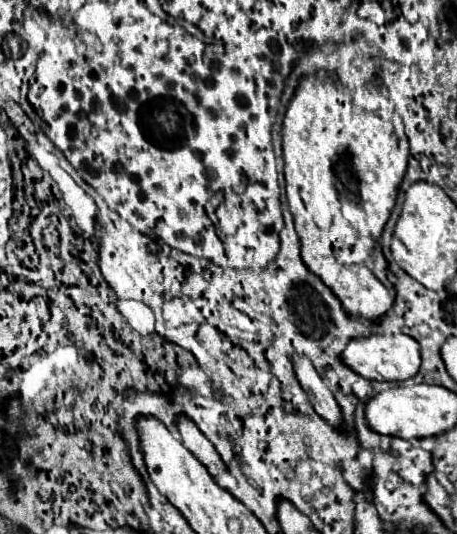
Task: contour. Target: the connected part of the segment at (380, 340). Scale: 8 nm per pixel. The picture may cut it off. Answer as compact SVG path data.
M395 332L395 334L369 334L365 338L357 338L351 340L347 344L347 348L341 352L341 362L355 372L357 376L363 376L367 380L407 380L411 378L417 368L419 368L419 348L415 344L415 340L411 340L407 334L403 332Z

